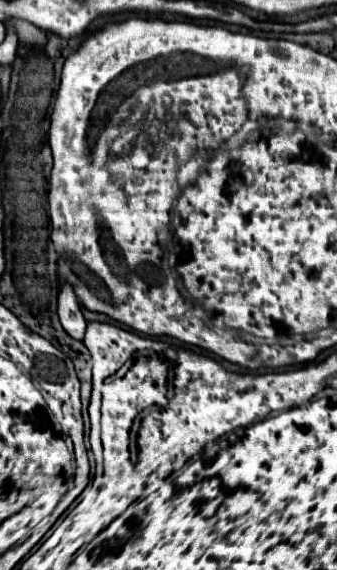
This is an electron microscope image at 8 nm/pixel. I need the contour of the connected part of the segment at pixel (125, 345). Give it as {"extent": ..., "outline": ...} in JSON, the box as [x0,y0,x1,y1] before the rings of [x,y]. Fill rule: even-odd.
{"extent":[85,322,165,406],"outline":[[[91,322],[87,324],[85,332],[85,346],[91,352],[92,367],[92,392],[101,392],[101,406],[103,406],[104,381],[115,372],[139,350],[145,348],[165,348],[155,340],[141,338],[135,332],[125,332],[123,328],[115,324],[99,324]]]}

